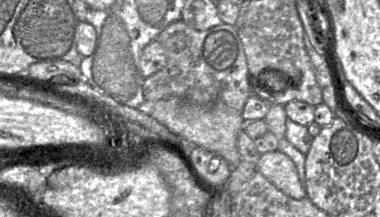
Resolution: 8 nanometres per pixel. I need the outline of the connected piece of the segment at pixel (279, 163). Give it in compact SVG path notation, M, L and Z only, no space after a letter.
M277 150L262 154L256 164L256 171L290 198L295 200L307 198L295 164L282 152Z

